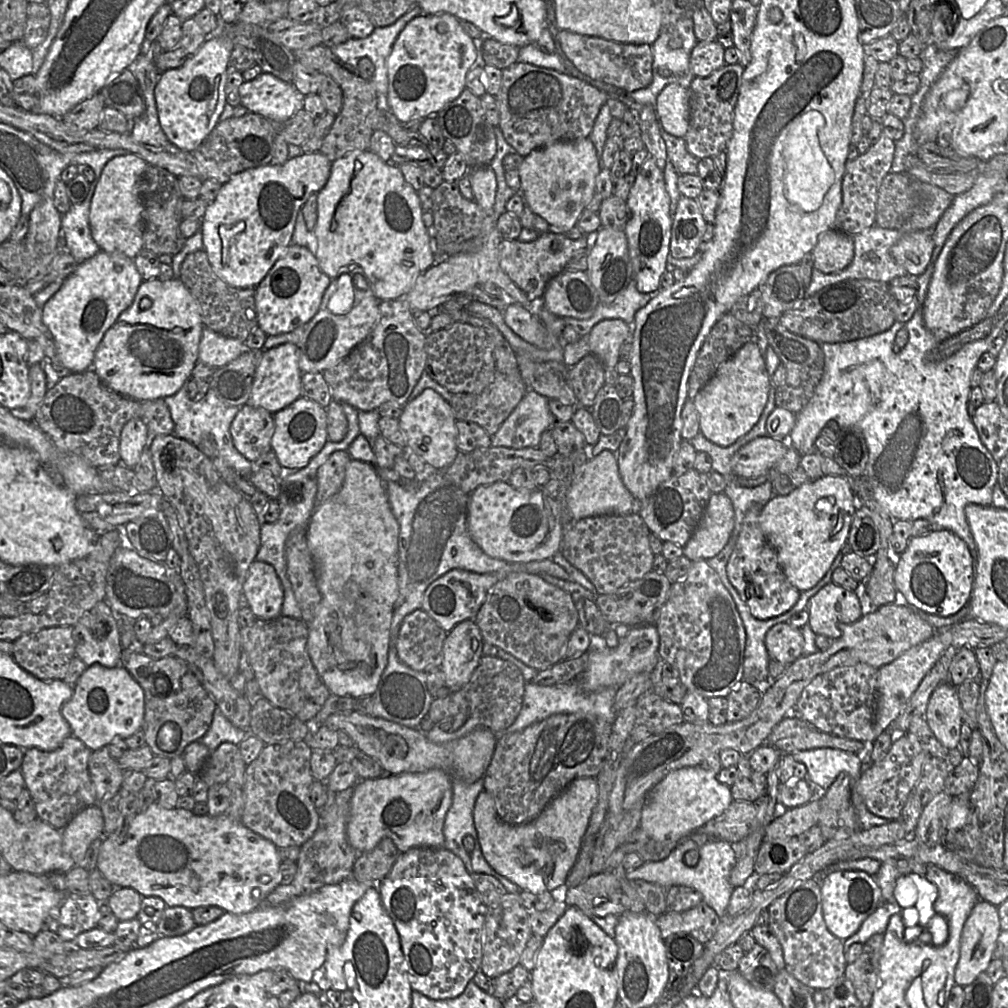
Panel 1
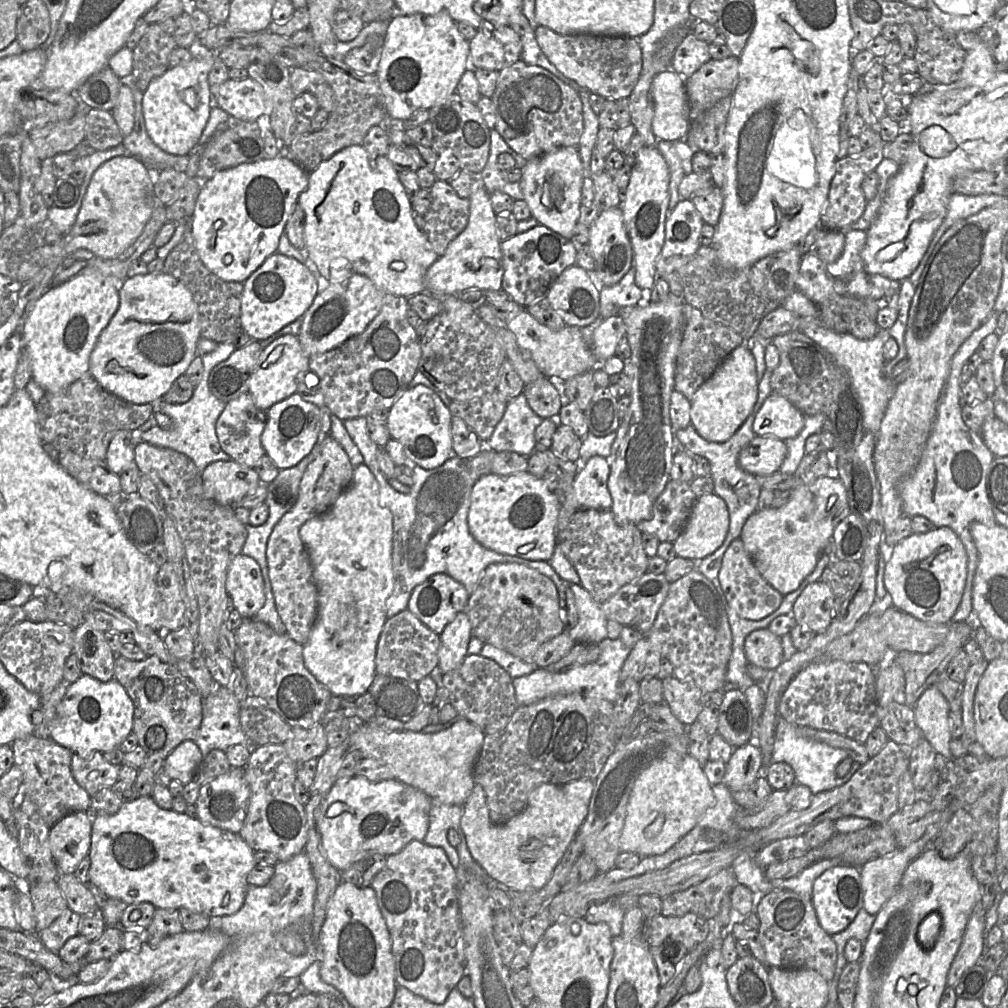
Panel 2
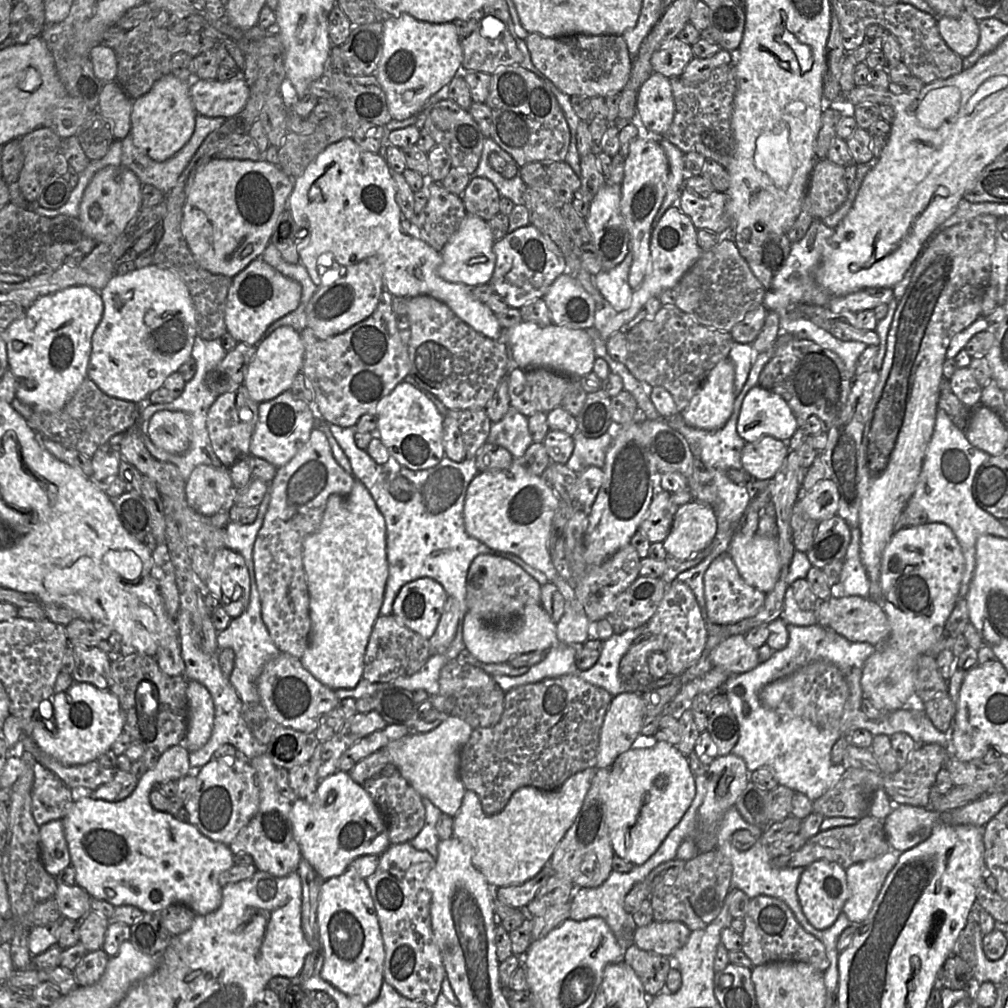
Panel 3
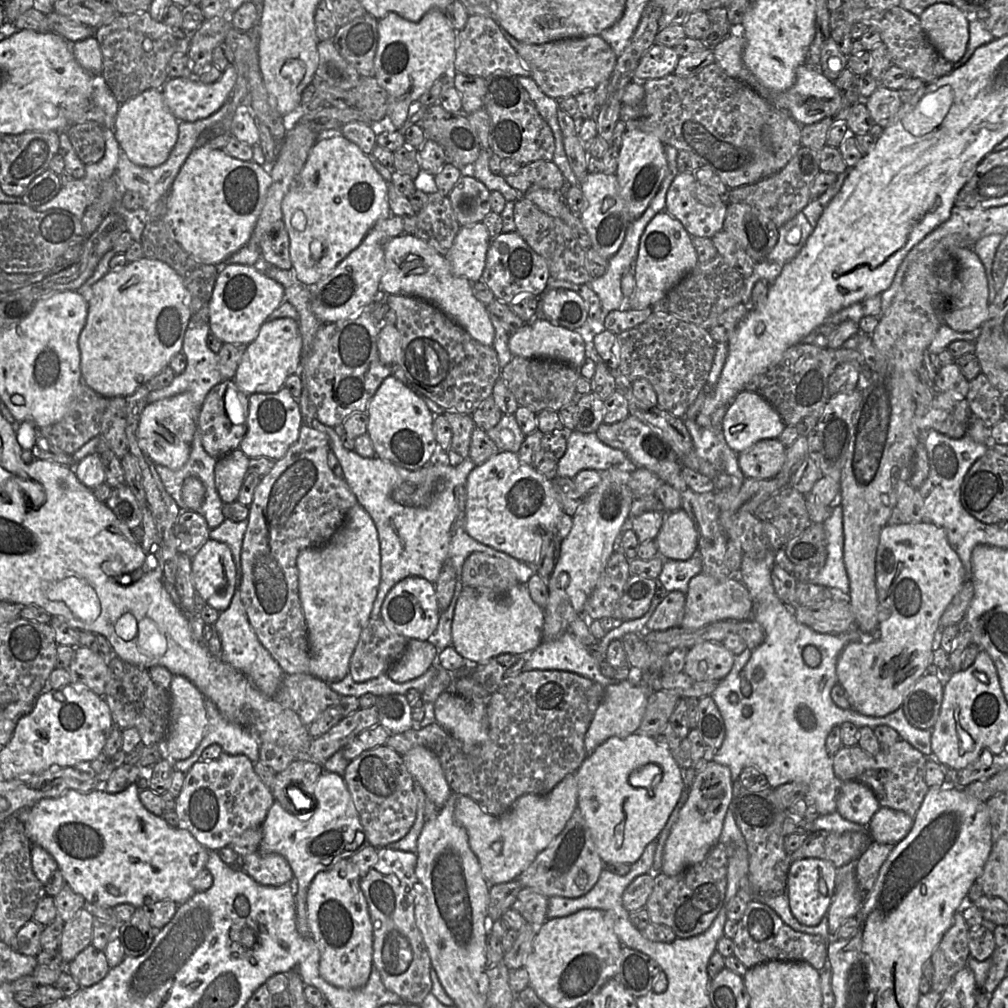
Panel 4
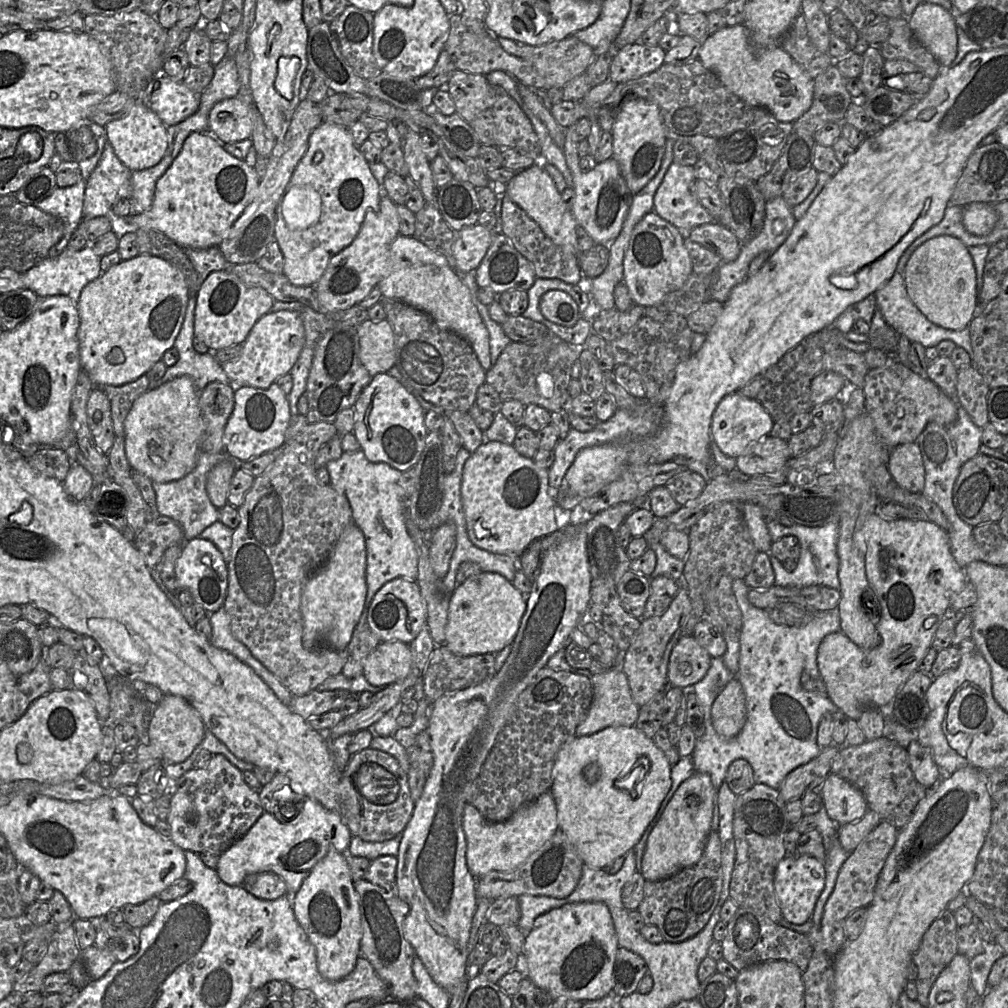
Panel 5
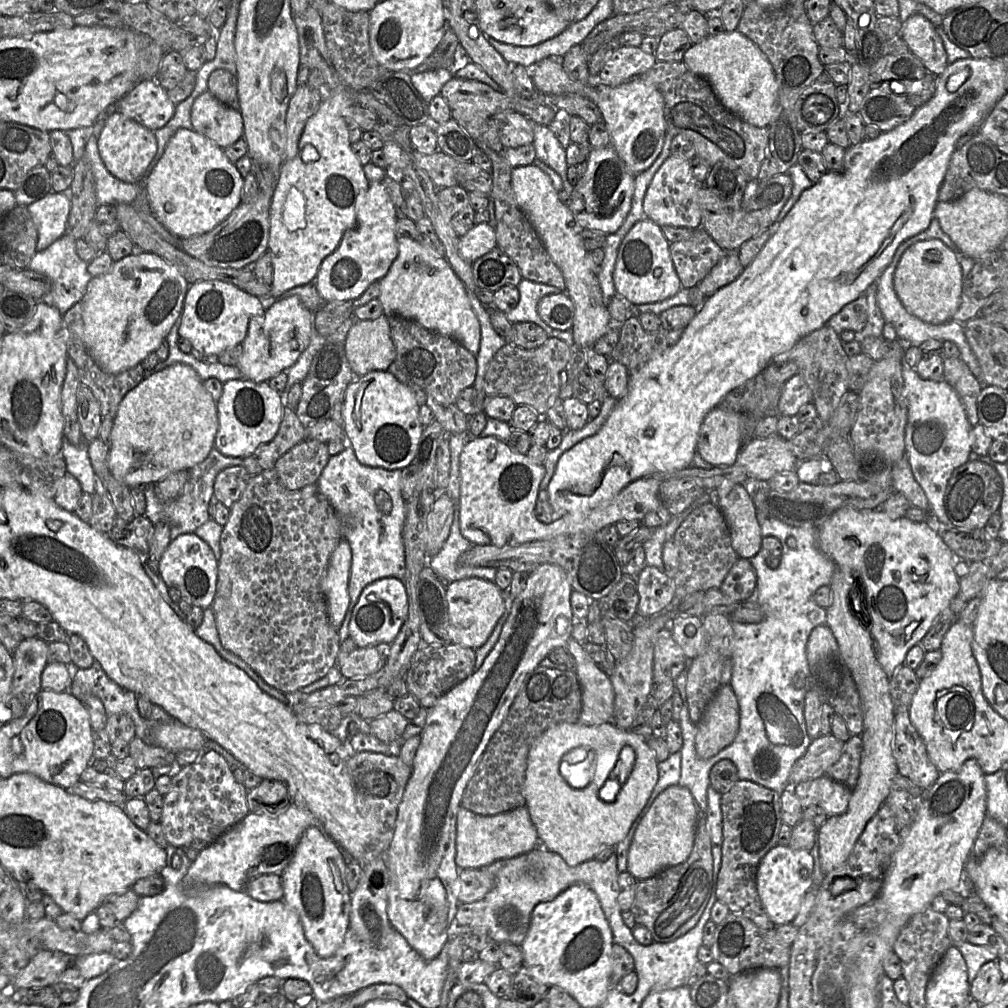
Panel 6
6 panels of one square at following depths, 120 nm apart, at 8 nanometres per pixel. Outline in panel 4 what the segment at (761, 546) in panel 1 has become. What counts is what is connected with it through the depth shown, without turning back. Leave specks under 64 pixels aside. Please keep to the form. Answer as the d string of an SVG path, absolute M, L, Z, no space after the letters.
M701 572L689 581L685 612L680 626L686 629L698 629L717 621L746 621L751 619L753 606L750 593L738 576L717 579Z

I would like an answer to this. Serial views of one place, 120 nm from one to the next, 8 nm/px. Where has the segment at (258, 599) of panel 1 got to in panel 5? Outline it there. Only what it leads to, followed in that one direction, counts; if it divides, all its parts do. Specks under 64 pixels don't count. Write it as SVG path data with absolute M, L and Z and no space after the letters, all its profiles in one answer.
M200 537L185 541L176 561L175 575L178 586L187 589L192 594L194 603L201 605L208 613L223 606L228 588L228 568L222 553L213 542Z

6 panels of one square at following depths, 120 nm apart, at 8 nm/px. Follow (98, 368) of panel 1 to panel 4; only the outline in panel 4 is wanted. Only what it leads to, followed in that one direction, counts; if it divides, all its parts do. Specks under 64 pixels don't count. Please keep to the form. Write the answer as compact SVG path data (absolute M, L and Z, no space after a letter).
M142 258L138 261L128 263L124 268L114 271L110 270L105 276L99 279L91 287L92 295L88 302L88 315L85 326L80 333L78 346L81 356L81 374L82 380L94 391L106 398L127 397L133 394L140 386L145 385L160 373L165 367L169 366L171 359L182 352L183 339L186 329L191 320L191 310L189 307L188 290L186 289L182 278L173 268L159 260Z

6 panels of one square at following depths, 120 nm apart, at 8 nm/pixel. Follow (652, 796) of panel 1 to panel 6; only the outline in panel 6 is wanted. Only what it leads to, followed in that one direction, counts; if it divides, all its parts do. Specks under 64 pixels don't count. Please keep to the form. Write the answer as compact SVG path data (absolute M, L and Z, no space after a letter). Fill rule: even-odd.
M560 723L545 731L530 747L527 760L525 782L523 786L524 806L529 811L531 820L537 830L540 845L545 849L559 854L566 864L576 866L595 857L608 848L614 848L629 833L629 830L646 806L652 791L658 781L658 760L647 741L618 728L613 723L602 723L596 726L581 723ZM625 747L631 747L635 753L635 761L627 778L615 792L612 785L617 785L619 779L613 775L619 760L620 752ZM577 748L591 750L595 754L593 766L586 772L584 787L573 787L562 775L560 764L564 755Z

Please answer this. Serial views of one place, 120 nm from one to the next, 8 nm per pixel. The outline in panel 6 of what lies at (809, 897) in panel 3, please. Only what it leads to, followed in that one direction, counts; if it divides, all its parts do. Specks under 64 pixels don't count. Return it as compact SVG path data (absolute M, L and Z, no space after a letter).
M776 845L762 858L757 870L757 891L763 907L775 925L791 924L805 894L813 886L814 857L806 850Z

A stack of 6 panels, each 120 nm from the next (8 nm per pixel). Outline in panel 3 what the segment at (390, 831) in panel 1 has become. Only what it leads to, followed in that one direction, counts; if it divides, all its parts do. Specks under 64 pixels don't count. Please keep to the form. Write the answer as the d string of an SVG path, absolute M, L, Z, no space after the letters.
M337 770L319 781L312 796L298 798L292 803L291 820L294 837L299 844L301 856L309 862L324 881L343 874L356 858L376 854L381 855L391 844L388 836L387 821L370 795L347 772Z

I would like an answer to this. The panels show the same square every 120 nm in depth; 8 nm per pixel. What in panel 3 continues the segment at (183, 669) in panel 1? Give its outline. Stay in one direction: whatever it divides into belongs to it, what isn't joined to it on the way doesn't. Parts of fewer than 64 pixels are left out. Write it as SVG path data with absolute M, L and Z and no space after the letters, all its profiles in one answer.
M133 653L111 662L108 690L119 699L125 719L124 732L140 742L144 749L153 748L160 754L181 743L188 725L188 681L183 675L165 674L152 656Z

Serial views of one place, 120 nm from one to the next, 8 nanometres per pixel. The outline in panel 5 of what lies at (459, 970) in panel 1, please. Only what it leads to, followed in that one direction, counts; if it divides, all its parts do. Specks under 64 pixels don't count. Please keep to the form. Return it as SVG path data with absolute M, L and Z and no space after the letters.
M383 855L375 858L370 861L363 878L354 883L354 888L359 895L363 930L360 951L388 986L390 1000L412 1003L417 997L418 989L412 967L416 954L404 936L403 923L409 912L409 904L401 899L398 893L397 864L396 856Z

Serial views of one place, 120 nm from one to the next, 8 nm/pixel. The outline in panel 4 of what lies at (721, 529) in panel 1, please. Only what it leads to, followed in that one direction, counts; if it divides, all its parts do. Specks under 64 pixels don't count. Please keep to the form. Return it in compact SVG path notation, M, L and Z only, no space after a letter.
M683 509L668 512L655 538L663 559L687 560L697 553L698 531Z

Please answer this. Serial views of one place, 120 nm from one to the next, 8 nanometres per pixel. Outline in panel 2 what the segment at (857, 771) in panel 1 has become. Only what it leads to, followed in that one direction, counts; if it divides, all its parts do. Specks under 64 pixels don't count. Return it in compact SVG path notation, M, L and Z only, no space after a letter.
M779 716L770 762L786 762L789 764L794 770L796 783L809 787L813 795L831 790L836 786L844 784L851 778L853 774L850 773L852 766L845 777L836 775L837 765L847 757L849 757L849 753L846 750L800 735L799 725L795 725Z

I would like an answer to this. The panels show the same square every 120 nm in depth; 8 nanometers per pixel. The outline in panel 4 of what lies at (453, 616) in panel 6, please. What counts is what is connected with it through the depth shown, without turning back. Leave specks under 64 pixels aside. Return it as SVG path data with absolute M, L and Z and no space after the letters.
M525 584L496 596L487 589L463 587L452 622L452 647L465 659L484 663L501 654L528 655L543 641L544 609L536 604Z

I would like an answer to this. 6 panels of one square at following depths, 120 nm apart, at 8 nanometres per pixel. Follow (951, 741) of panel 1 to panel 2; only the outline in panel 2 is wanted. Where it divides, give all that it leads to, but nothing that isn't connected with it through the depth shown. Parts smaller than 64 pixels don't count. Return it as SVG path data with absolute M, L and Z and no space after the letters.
M936 686L929 687L920 696L913 710L923 739L930 743L936 753L950 759L952 740L949 727L950 707L943 694Z

